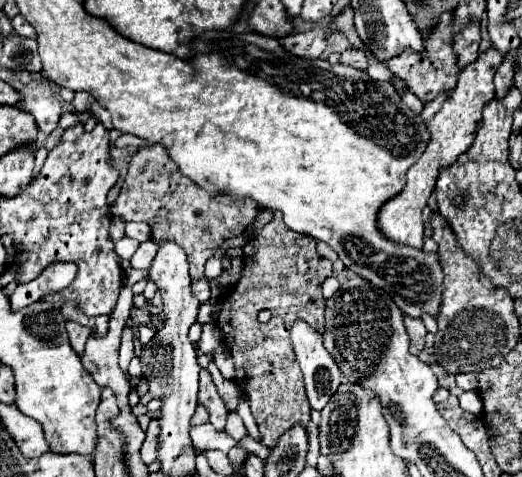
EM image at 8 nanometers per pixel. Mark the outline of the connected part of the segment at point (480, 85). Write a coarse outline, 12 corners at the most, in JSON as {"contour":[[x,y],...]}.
{"contour":[[503,55],[461,71],[425,103],[431,141],[379,211],[391,241],[423,247],[421,213],[439,171],[471,147]]}

